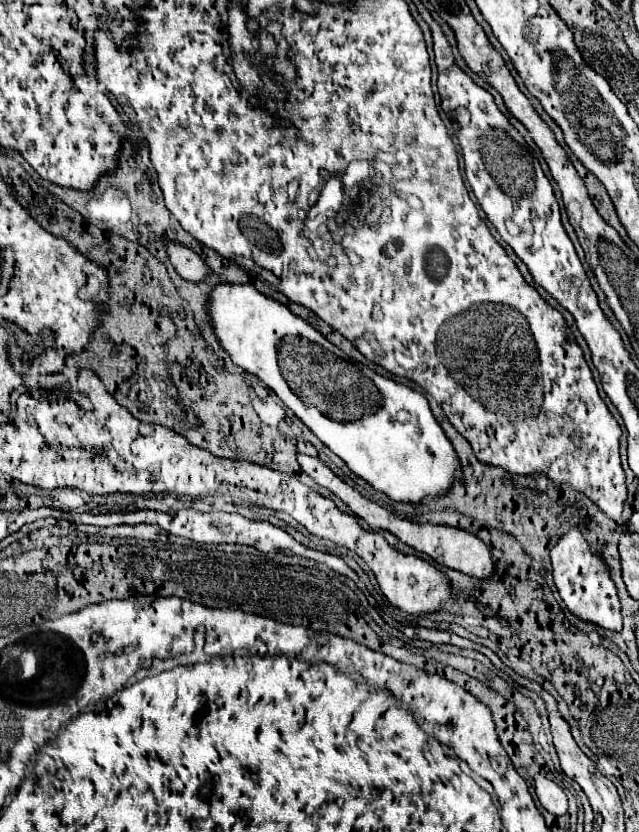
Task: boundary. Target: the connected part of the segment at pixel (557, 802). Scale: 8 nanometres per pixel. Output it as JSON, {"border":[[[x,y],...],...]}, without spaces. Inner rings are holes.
{"border":[[[538,774],[538,776],[534,778],[534,786],[536,786],[536,794],[538,794],[540,804],[542,804],[550,814],[554,814],[554,816],[566,814],[566,810],[568,810],[566,794],[564,794],[564,790],[562,790],[558,784],[554,784],[554,782],[548,780],[546,776]]]}

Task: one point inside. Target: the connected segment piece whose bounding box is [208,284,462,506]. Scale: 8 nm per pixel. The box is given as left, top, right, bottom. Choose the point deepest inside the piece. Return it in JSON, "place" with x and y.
{"place":[385,431]}

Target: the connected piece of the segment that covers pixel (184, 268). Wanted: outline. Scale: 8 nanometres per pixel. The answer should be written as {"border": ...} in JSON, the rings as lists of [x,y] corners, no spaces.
{"border":[[[168,242],[168,254],[176,272],[190,282],[204,282],[206,276],[210,274],[210,268],[206,266],[206,262],[194,250],[182,244]]]}

